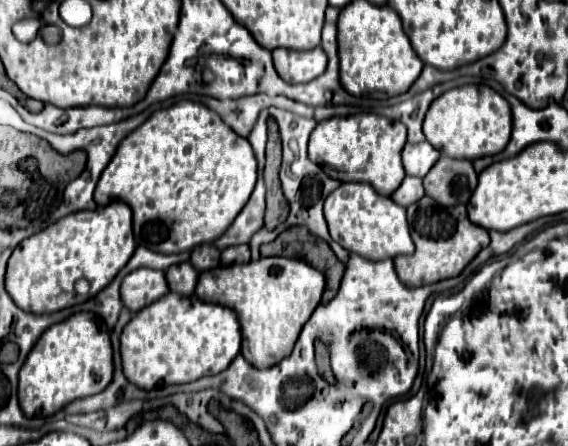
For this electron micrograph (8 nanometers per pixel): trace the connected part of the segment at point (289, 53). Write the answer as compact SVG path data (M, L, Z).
M322 47L310 51L274 49L274 67L286 83L308 83L320 77L326 69L326 53Z

